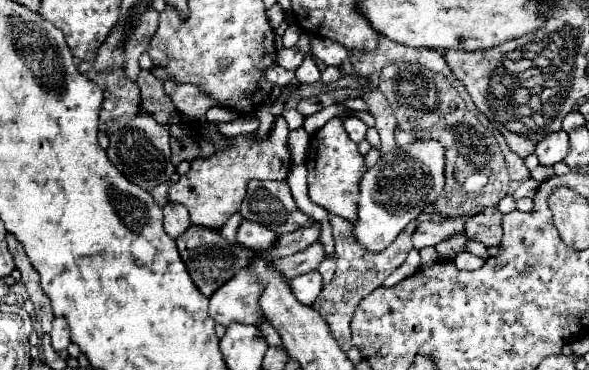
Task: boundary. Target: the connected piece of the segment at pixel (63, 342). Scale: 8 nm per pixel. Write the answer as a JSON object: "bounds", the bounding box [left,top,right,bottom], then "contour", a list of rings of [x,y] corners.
{"bounds":[51,317,71,353],"contour":[[[55,317],[53,321],[53,331],[51,331],[51,347],[59,353],[65,351],[69,347],[71,339],[69,339],[69,325],[63,317]]]}

